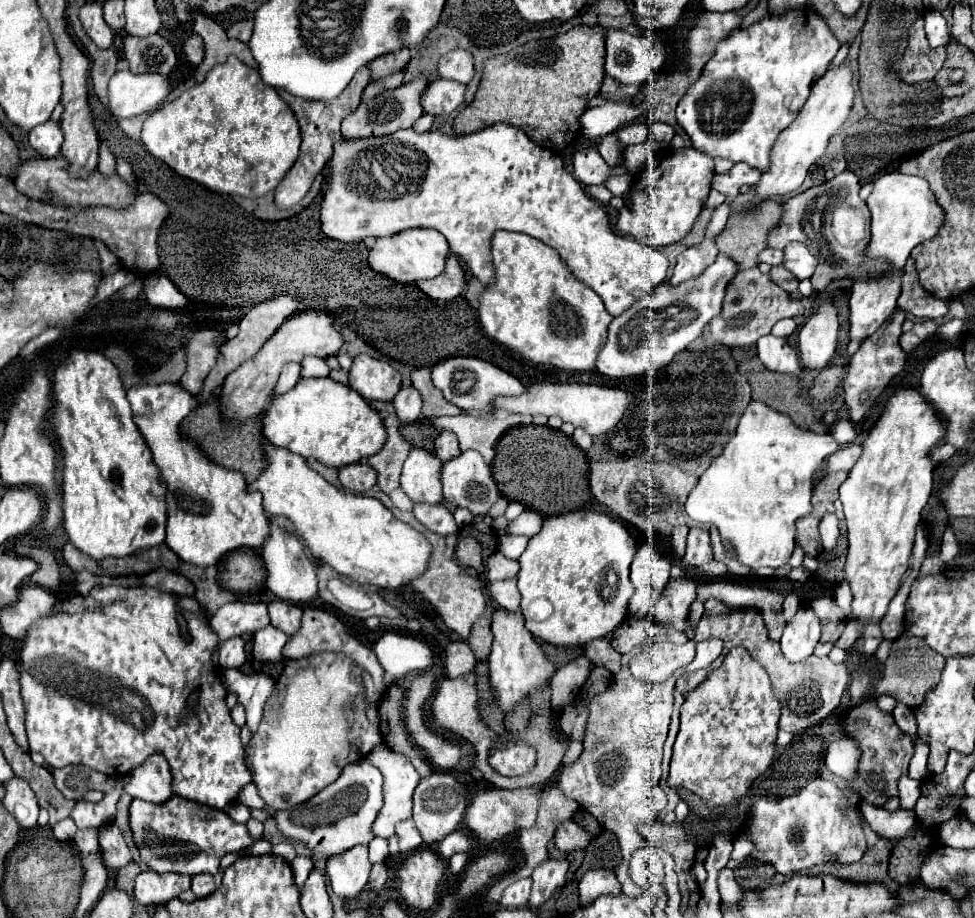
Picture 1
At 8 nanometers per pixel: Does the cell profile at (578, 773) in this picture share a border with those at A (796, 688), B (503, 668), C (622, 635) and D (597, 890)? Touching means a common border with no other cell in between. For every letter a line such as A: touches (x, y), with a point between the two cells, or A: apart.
A: touches (713, 637)
B: apart
C: touches (630, 651)
D: touches (618, 881)

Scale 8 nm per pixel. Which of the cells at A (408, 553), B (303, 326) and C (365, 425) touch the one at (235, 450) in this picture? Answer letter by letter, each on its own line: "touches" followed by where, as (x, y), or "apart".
A: touches (265, 467)
B: touches (232, 418)
C: touches (262, 430)

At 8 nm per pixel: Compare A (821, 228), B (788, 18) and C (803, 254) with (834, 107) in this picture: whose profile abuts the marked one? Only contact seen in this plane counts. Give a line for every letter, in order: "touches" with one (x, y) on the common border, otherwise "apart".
A: touches (789, 195)
B: touches (792, 122)
C: apart

